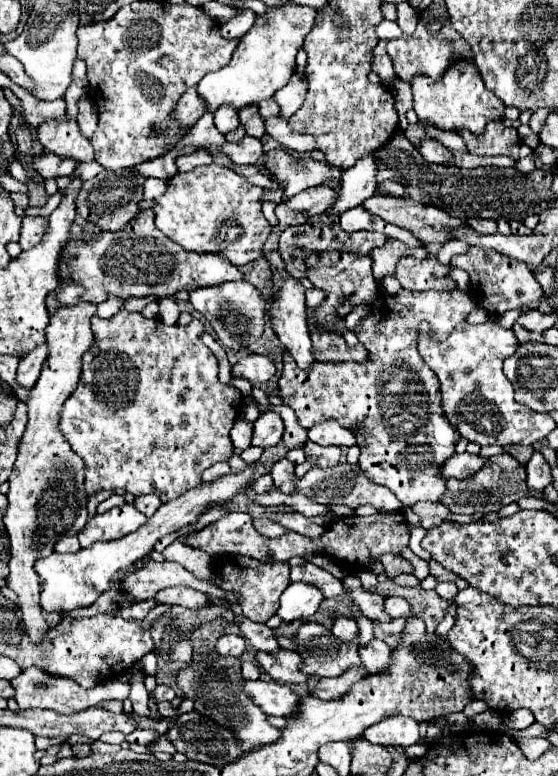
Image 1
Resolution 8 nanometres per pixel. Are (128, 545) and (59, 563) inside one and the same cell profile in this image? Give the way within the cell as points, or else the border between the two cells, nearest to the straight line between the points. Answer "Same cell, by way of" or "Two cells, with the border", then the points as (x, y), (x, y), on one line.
Same cell, by way of (92, 558)

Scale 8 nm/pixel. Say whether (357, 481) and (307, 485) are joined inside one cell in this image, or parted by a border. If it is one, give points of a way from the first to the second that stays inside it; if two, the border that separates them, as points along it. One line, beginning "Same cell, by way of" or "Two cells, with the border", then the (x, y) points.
Same cell, by way of (332, 482)

